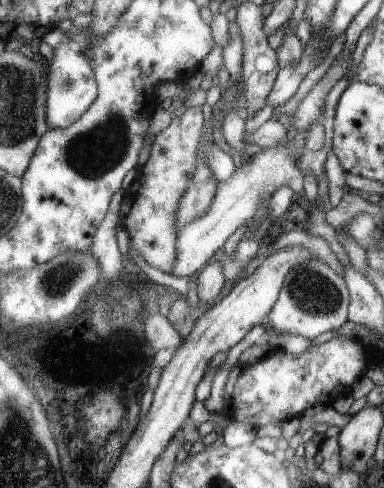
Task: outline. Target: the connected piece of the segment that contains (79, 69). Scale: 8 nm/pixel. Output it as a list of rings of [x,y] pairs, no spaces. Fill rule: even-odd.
[[[72,42],[61,43],[53,49],[53,59],[48,63],[46,74],[46,125],[66,128],[79,119],[97,95],[97,84],[92,69],[83,53]]]

